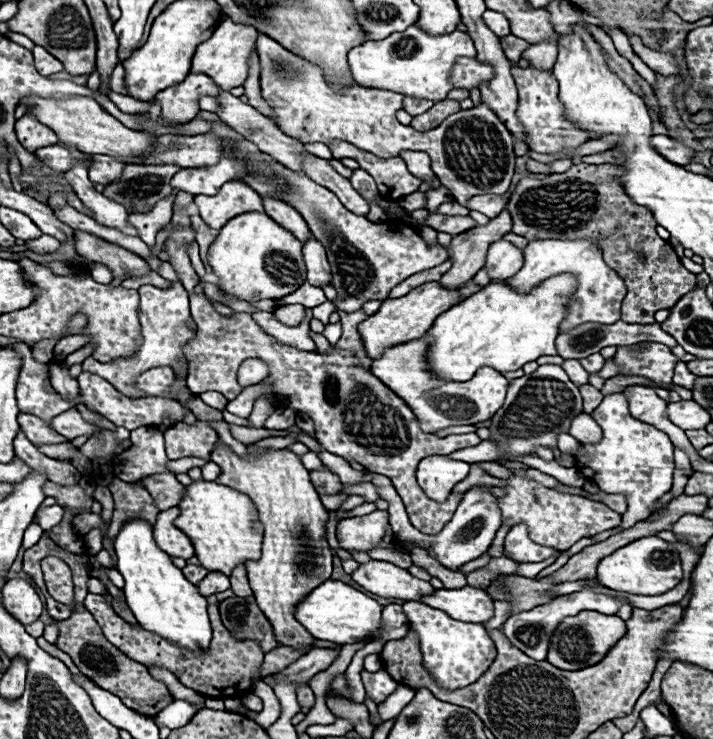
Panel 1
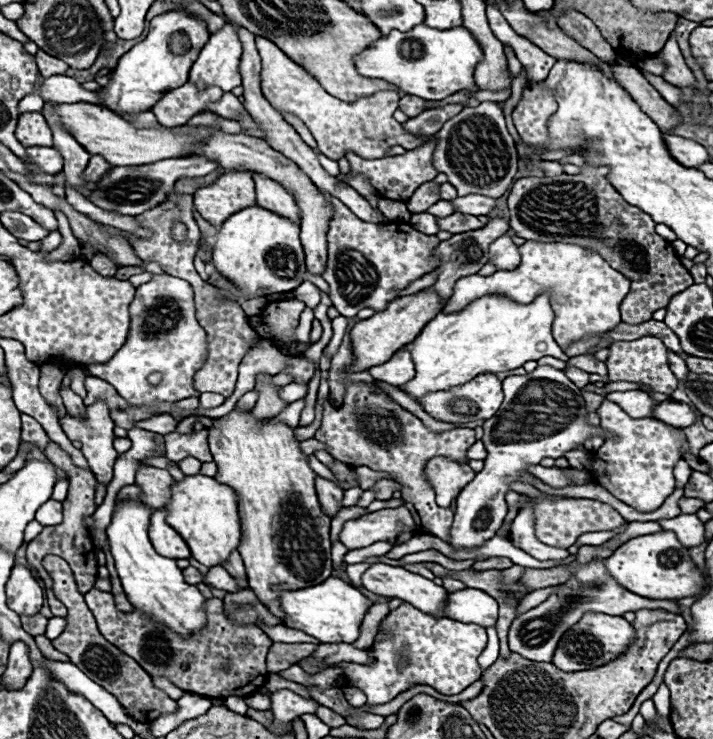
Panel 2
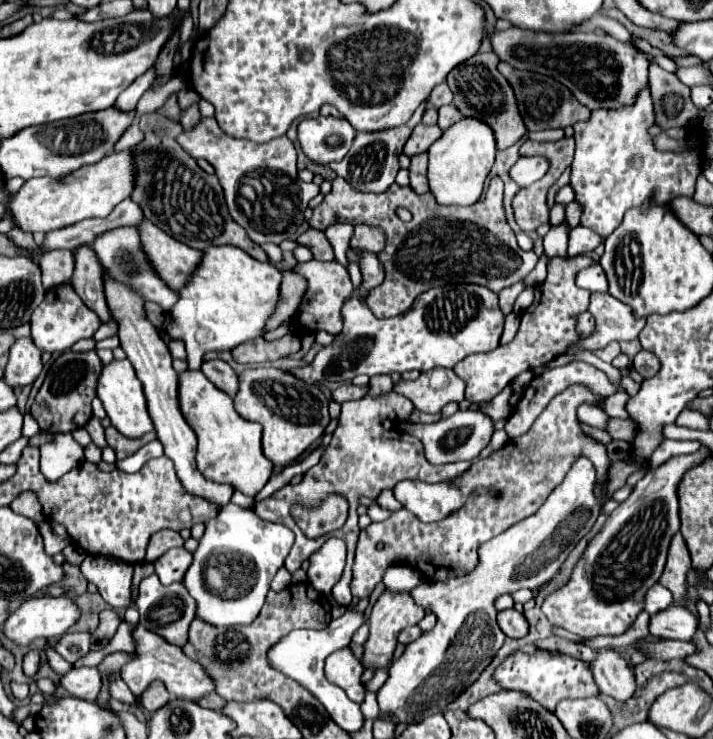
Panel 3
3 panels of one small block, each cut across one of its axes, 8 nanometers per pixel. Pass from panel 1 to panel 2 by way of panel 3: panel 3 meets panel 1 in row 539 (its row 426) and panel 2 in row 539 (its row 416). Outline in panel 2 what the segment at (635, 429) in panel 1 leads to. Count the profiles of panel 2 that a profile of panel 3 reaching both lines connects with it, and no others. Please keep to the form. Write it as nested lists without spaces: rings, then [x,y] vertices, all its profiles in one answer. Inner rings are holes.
[[[626,521],[623,526],[616,528],[612,531],[590,532],[590,533],[583,534],[582,536],[580,536],[580,538],[578,538],[576,543],[572,545],[570,548],[568,548],[567,550],[570,553],[570,555],[576,555],[580,546],[583,545],[598,546],[600,544],[603,544],[614,535],[621,533],[622,530],[626,530],[628,524],[629,522]]]

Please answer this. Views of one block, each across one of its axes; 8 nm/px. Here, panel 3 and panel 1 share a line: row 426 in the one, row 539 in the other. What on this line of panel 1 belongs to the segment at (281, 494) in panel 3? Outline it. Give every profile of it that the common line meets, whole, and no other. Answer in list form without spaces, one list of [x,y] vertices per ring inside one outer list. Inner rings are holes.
[[[376,510],[366,516],[344,518],[338,522],[336,538],[338,544],[348,552],[370,552],[380,546],[386,536],[388,512]]]

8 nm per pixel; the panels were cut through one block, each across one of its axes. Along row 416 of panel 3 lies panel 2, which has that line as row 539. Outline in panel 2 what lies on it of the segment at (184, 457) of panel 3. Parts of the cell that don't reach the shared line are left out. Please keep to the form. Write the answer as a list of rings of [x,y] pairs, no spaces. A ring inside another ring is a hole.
[[[156,510],[150,518],[150,540],[156,548],[156,552],[168,556],[168,558],[190,558],[190,550],[188,544],[184,542],[184,538],[180,538],[180,534],[176,534],[176,530],[172,530],[172,526],[168,526],[168,522],[164,522],[168,512],[164,510]]]

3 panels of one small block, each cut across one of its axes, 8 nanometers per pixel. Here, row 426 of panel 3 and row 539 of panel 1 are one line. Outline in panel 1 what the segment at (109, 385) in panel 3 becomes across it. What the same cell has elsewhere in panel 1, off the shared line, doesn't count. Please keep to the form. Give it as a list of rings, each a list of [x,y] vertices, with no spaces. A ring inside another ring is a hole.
[[[130,520],[118,532],[114,540],[114,550],[118,556],[116,570],[124,576],[126,604],[134,612],[136,620],[144,630],[156,632],[168,642],[186,650],[208,650],[212,640],[212,628],[208,620],[206,598],[198,594],[196,586],[188,582],[180,568],[176,568],[168,554],[164,554],[150,532],[148,522]]]

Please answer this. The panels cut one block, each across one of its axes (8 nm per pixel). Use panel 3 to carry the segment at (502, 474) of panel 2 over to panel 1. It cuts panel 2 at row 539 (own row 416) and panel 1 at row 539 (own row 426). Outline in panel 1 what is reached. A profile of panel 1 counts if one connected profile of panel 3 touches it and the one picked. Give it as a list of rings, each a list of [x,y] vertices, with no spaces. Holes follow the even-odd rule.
[[[378,474],[378,494],[382,500],[386,500],[390,506],[388,506],[388,516],[390,516],[390,526],[392,526],[392,532],[400,538],[400,540],[406,540],[406,542],[414,542],[418,546],[422,546],[424,550],[428,552],[434,552],[436,560],[448,568],[448,570],[458,570],[458,566],[482,556],[492,540],[494,540],[494,534],[498,532],[500,528],[500,520],[502,520],[502,514],[496,506],[496,500],[486,486],[474,486],[466,492],[464,500],[460,502],[460,506],[456,508],[454,516],[444,524],[444,528],[438,532],[438,534],[424,534],[420,530],[416,530],[410,522],[408,522],[408,516],[406,516],[406,510],[404,510],[404,504],[400,500],[400,496],[396,494],[392,482]]]

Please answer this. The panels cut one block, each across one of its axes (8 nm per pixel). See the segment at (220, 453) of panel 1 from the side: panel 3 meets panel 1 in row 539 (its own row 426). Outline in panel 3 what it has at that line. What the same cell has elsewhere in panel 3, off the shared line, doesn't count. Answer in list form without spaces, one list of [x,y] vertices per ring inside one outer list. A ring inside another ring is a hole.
[[[248,368],[238,374],[238,382],[240,386],[234,396],[234,408],[242,418],[264,426],[262,450],[272,464],[292,464],[304,450],[322,438],[330,416],[328,398],[318,386],[306,384],[294,374],[278,368]]]

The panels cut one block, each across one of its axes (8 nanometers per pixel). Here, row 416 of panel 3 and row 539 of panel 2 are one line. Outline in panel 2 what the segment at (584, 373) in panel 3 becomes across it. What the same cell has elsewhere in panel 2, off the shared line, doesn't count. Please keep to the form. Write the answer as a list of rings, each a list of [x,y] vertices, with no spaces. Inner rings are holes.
[[[526,508],[522,512],[518,512],[518,516],[514,518],[512,522],[512,528],[510,528],[510,542],[524,550],[526,554],[530,554],[532,558],[540,560],[540,562],[546,562],[546,560],[556,560],[560,562],[558,566],[566,566],[562,560],[568,558],[568,552],[564,548],[552,548],[552,546],[546,546],[542,544],[536,534],[534,534],[534,516],[532,516],[532,510]]]

